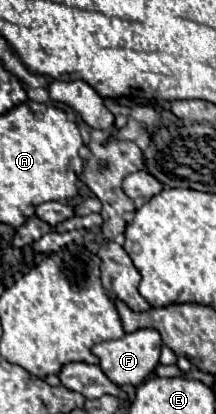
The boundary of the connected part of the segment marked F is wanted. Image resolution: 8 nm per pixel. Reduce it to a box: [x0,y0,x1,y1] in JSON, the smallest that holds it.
[91,328,161,386]

